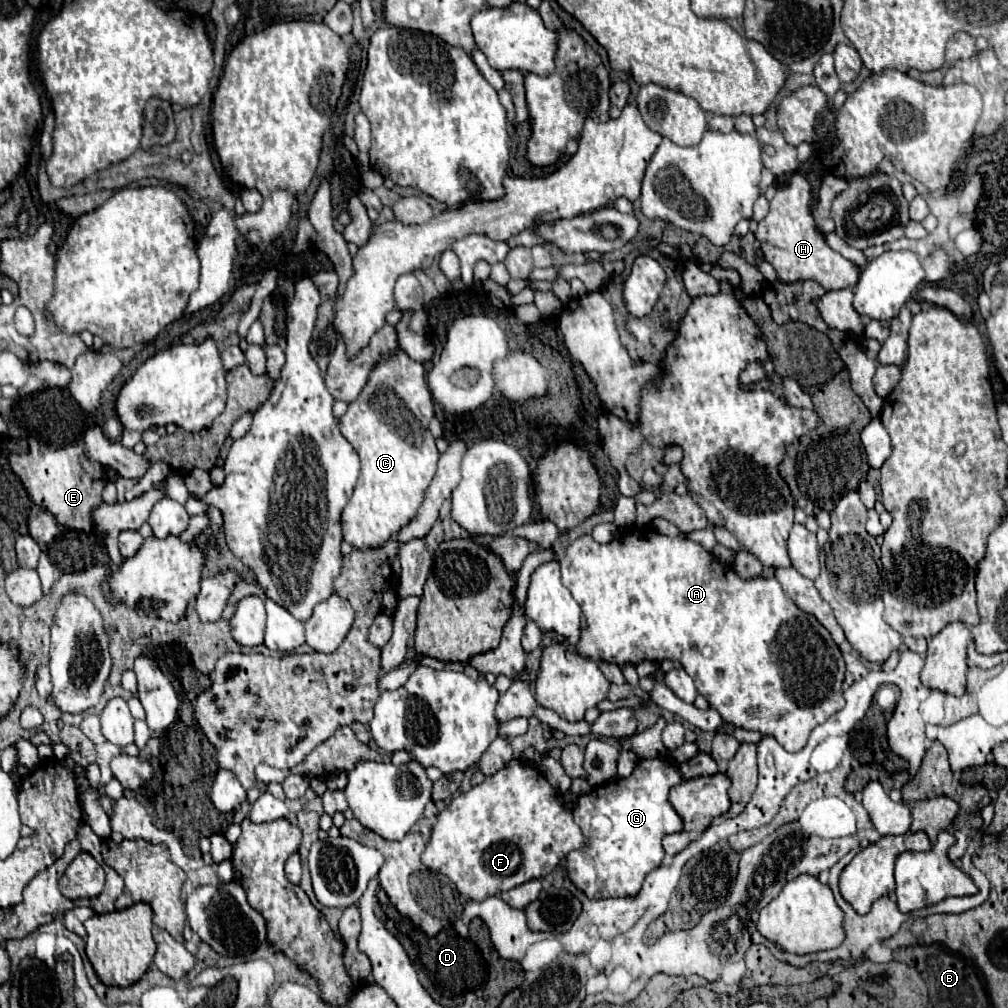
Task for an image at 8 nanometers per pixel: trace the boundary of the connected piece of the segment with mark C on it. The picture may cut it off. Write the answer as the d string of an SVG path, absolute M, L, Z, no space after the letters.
M402 348L392 350L386 358L380 358L376 362L360 396L348 404L348 412L340 418L340 432L354 446L362 464L356 488L342 514L344 540L354 548L364 550L364 548L382 546L418 512L424 500L424 492L434 478L436 462L440 456L428 428L432 416L434 416L434 402L426 386L426 370L422 362L410 360L410 356Z

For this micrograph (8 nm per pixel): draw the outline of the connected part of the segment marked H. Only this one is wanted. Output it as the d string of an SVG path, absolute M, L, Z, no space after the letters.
M792 174L790 180L786 182L786 186L780 186L770 202L770 212L766 214L764 220L758 222L758 230L756 230L756 240L762 244L762 252L766 256L766 262L770 262L778 274L778 280L782 284L794 284L800 280L814 280L818 282L824 290L842 290L842 288L854 288L860 276L860 268L846 260L842 254L834 252L828 244L824 234L818 230L812 210L810 210L810 184L802 174Z

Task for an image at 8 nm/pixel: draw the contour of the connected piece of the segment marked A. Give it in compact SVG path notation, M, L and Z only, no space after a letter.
M622 528L614 540L610 540L608 544L598 544L592 536L580 536L568 550L566 556L560 560L560 568L562 568L562 584L570 588L574 600L578 604L582 604L582 612L586 616L586 628L582 630L582 638L578 642L578 652L586 658L592 658L596 662L606 660L618 666L624 664L638 664L642 660L650 660L650 662L662 662L662 660L678 660L686 674L694 680L696 690L710 702L710 706L720 712L720 716L728 722L734 724L736 728L744 728L744 730L754 730L760 734L768 734L774 736L788 752L798 752L806 746L806 740L810 736L810 732L820 726L822 722L826 722L832 714L836 714L838 710L844 708L844 696L842 696L842 680L844 680L844 658L840 654L840 648L834 644L834 640L830 638L830 632L810 614L806 614L804 610L800 610L790 596L786 596L786 592L782 592L782 586L778 584L776 578L750 578L750 580L742 580L734 570L728 570L726 566L722 566L702 544L690 540L690 538L668 538L652 528Z

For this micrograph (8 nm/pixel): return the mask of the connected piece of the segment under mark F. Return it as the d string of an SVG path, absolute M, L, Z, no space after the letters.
M514 758L508 766L488 776L482 784L454 796L450 804L444 806L432 828L422 862L430 870L448 876L456 884L460 896L470 900L486 900L524 882L544 878L560 864L560 860L568 856L568 852L580 850L584 846L586 838L580 826L572 820L572 812L564 806L562 794L548 784L540 770L528 768Z

